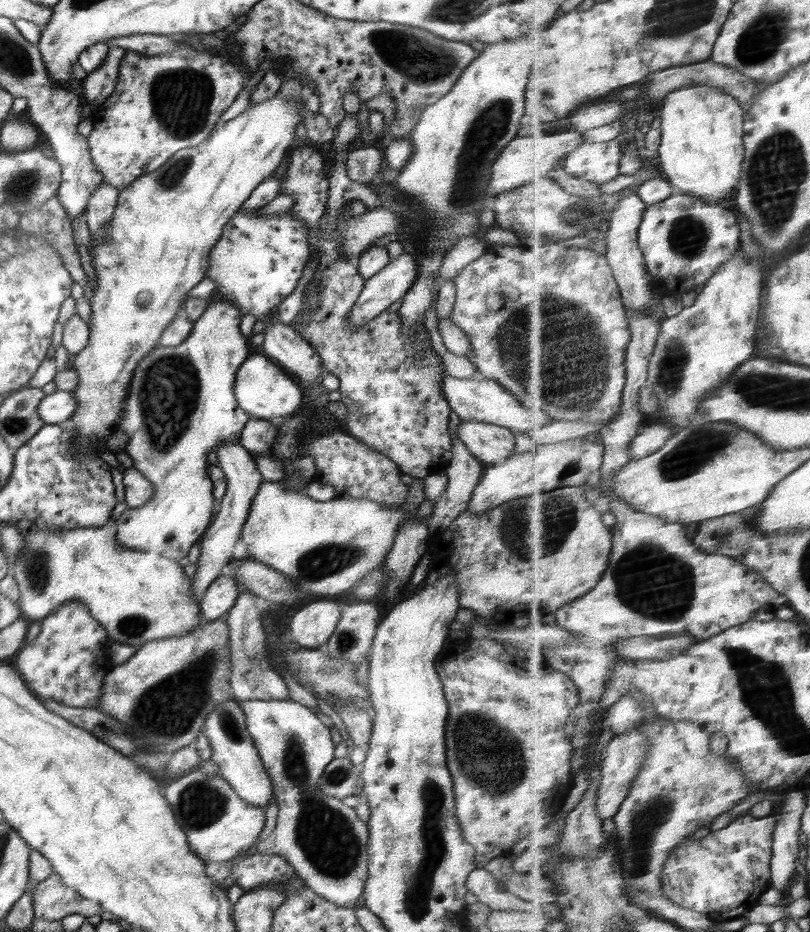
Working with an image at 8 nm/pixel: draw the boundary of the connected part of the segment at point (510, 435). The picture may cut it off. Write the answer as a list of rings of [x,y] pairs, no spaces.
[[[461,422],[459,440],[485,466],[498,464],[514,454],[515,434],[509,429],[486,422]]]

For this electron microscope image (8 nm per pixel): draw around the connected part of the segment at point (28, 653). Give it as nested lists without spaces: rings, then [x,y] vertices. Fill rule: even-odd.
[[[80,600],[65,601],[41,621],[39,634],[16,656],[16,668],[24,682],[40,699],[50,698],[76,708],[96,708],[104,676],[114,666],[107,656],[111,640],[106,630]]]

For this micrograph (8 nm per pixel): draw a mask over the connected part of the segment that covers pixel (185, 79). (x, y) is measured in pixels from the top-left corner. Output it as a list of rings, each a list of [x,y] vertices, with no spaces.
[[[191,42],[156,56],[126,51],[118,67],[114,91],[92,114],[94,126],[87,138],[92,162],[102,173],[104,183],[121,192],[138,177],[160,168],[174,153],[198,146],[214,132],[222,113],[236,100],[250,78],[248,67],[238,60],[218,56],[208,48],[191,45]]]

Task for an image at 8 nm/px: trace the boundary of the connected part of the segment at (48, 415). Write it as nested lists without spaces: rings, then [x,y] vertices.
[[[56,390],[45,395],[38,406],[38,415],[45,425],[61,425],[68,423],[72,414],[76,412],[76,395],[72,391]]]

